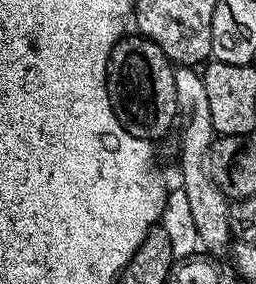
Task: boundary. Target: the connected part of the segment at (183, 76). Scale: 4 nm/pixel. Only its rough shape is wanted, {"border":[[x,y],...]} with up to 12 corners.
{"border":[[192,66],[174,71],[184,111],[182,190],[198,238],[232,242],[230,204],[206,165],[216,137]]}

